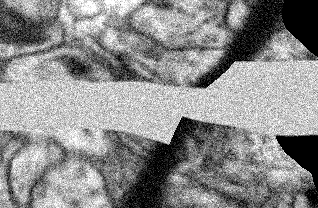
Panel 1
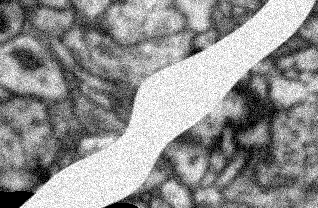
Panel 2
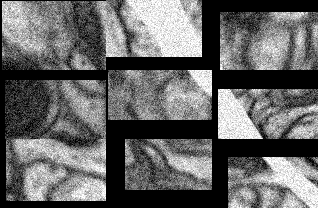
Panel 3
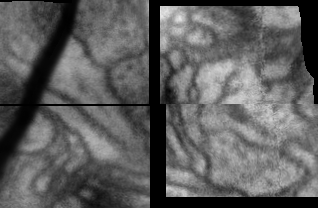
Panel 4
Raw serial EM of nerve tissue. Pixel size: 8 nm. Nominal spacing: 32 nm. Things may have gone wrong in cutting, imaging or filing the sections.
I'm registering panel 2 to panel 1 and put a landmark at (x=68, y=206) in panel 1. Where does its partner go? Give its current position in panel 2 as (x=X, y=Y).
(x=13, y=135)

